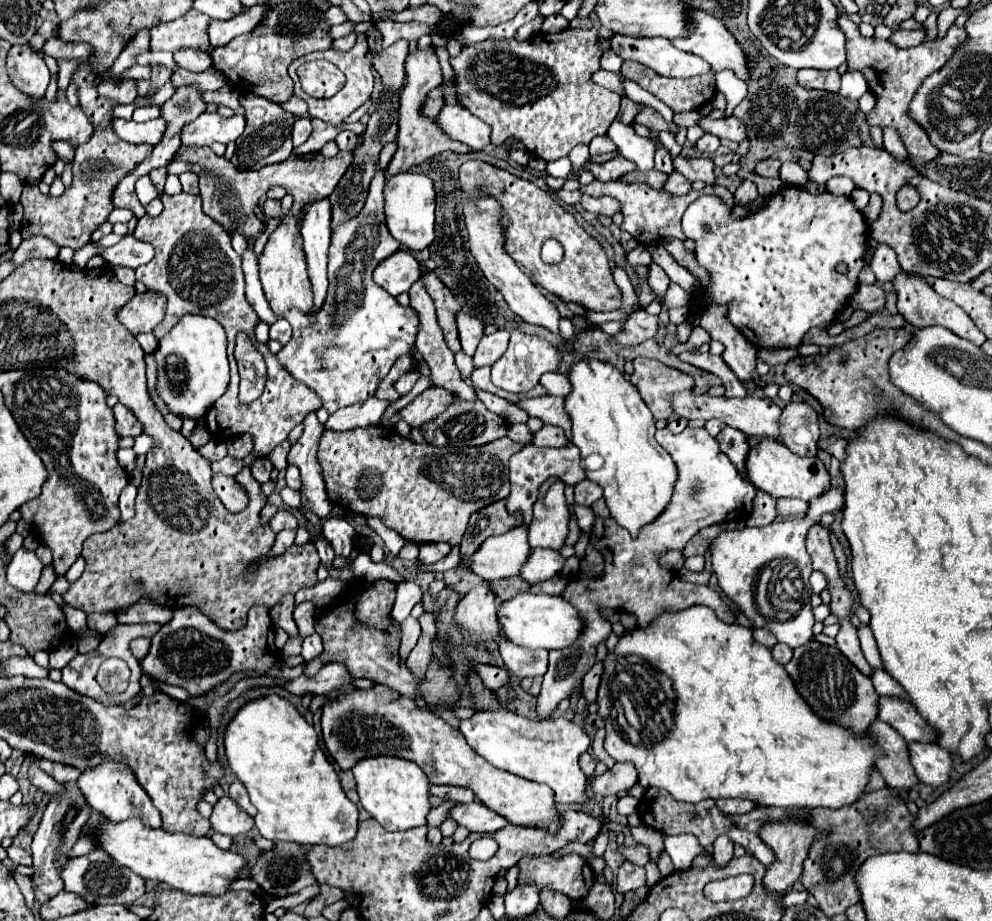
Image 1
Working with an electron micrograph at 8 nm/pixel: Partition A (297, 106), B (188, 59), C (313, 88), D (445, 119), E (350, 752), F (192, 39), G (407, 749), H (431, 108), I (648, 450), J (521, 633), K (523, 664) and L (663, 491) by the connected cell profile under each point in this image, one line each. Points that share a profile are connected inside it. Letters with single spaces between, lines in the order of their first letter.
A
B
C
D
E G
F
H
I L
J
K

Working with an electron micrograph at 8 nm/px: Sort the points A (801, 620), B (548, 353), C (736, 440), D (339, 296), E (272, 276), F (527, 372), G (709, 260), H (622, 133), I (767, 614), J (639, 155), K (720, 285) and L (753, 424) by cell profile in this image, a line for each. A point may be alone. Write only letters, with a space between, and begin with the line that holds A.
A I
B F
C
D
E
G K
H J
L

